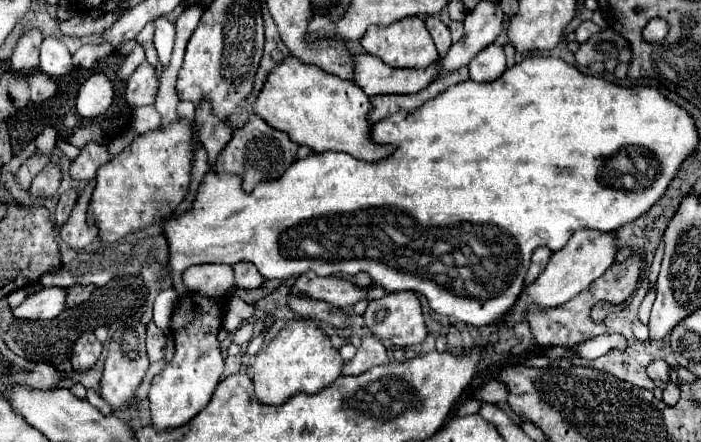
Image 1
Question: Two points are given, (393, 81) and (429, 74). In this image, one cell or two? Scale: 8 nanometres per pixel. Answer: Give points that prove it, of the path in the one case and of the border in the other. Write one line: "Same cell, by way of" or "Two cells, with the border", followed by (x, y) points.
Same cell, by way of (411, 83)

